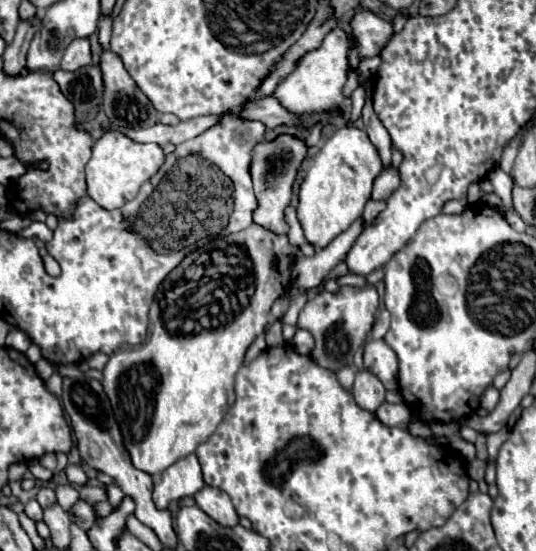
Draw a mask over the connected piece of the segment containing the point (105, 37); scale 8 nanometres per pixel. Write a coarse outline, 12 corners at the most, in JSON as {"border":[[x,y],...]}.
{"border":[[111,18],[99,20],[99,44],[109,50],[111,40]]}

